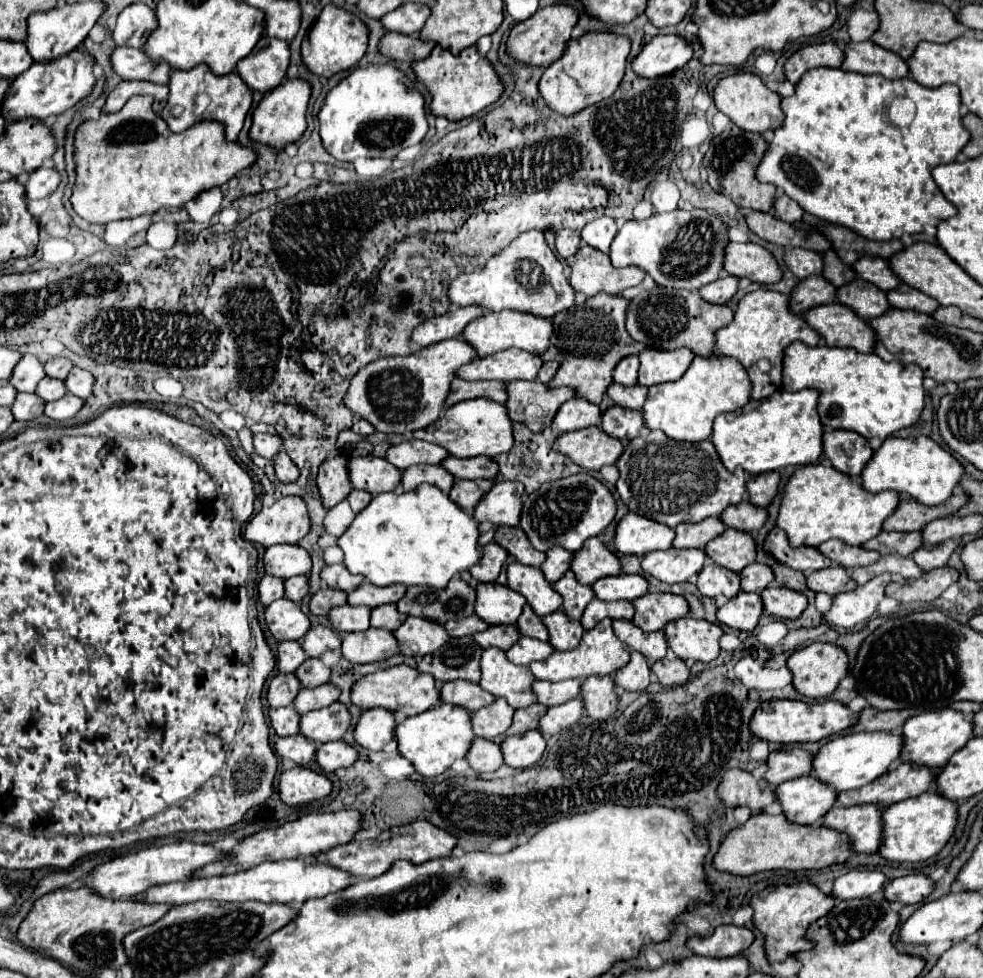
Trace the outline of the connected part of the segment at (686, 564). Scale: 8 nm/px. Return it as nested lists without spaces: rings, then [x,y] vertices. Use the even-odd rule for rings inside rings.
[[[667,549],[651,551],[641,559],[641,569],[665,583],[689,581],[705,565],[705,551],[701,549]]]

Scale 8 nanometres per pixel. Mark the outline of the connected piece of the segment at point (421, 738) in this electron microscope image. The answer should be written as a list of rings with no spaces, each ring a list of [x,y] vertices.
[[[441,703],[439,707],[433,707],[421,715],[407,717],[403,723],[397,725],[399,751],[415,765],[417,773],[421,773],[423,777],[437,777],[447,771],[455,759],[467,755],[473,739],[475,735],[471,713],[465,711],[465,707],[453,707],[447,703]]]

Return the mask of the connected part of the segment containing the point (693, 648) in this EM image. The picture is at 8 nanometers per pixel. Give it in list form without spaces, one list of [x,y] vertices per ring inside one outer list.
[[[683,617],[665,627],[669,649],[681,659],[695,661],[713,661],[721,647],[719,639],[723,629],[705,619]]]

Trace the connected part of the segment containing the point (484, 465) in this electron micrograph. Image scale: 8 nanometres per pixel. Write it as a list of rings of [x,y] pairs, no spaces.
[[[447,457],[443,461],[443,467],[455,475],[457,479],[497,479],[497,463],[493,457]]]

